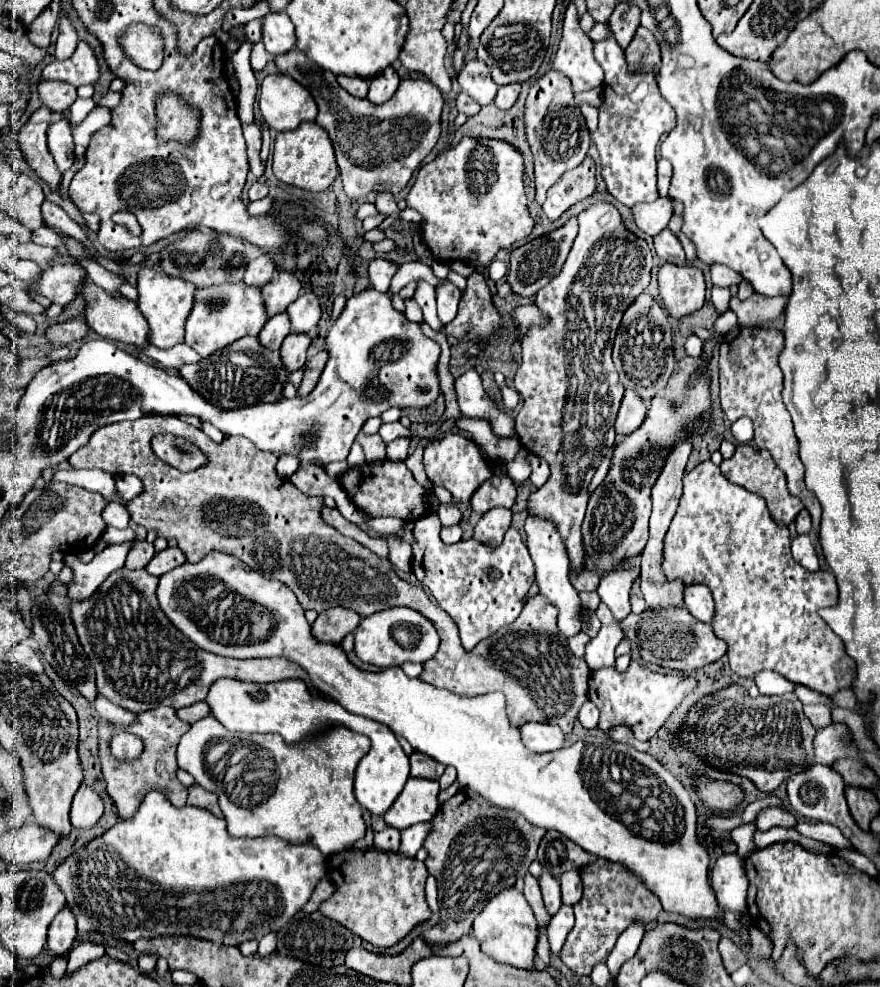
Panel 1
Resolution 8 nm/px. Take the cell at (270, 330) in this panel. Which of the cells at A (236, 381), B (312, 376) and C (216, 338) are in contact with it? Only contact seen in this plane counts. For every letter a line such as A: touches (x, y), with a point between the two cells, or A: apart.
A: touches (266, 347)
B: apart
C: touches (262, 327)

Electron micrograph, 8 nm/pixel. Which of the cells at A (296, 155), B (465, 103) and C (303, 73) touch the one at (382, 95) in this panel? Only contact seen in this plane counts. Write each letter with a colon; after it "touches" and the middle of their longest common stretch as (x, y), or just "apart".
A: apart
B: apart
C: touches (387, 100)

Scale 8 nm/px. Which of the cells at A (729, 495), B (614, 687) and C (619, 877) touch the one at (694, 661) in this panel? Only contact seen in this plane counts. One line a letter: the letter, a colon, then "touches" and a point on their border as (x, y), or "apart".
A: touches (721, 639)
B: touches (656, 667)
C: apart

